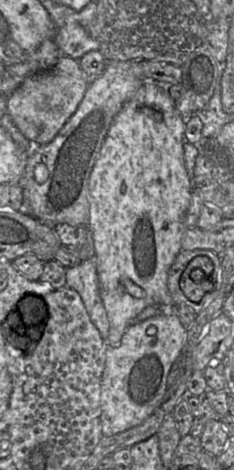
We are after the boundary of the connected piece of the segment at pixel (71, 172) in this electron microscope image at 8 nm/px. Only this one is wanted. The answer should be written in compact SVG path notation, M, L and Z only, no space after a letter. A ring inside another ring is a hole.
M109 61L102 74L87 86L76 111L56 136L48 144L32 145L27 153L21 181L23 210L26 213L50 226L68 223L87 227L87 196L92 168L115 117L144 81L132 72L133 63L134 61ZM37 164L43 164L47 168L47 176L42 183L37 183L34 179Z

